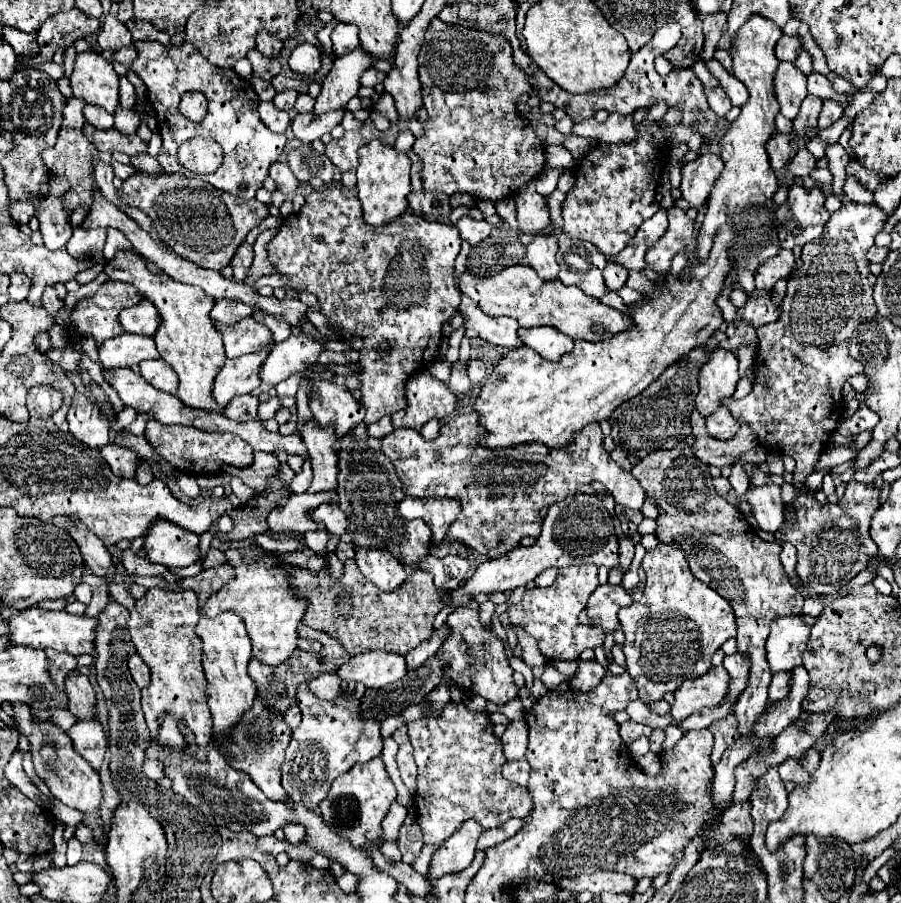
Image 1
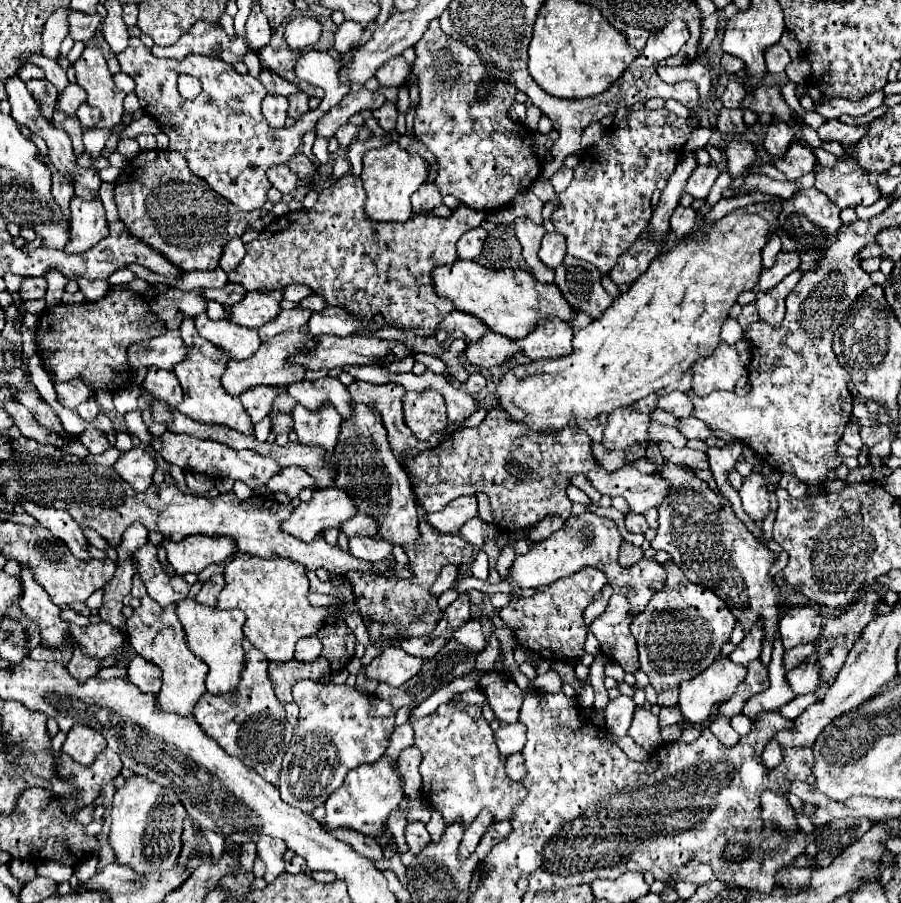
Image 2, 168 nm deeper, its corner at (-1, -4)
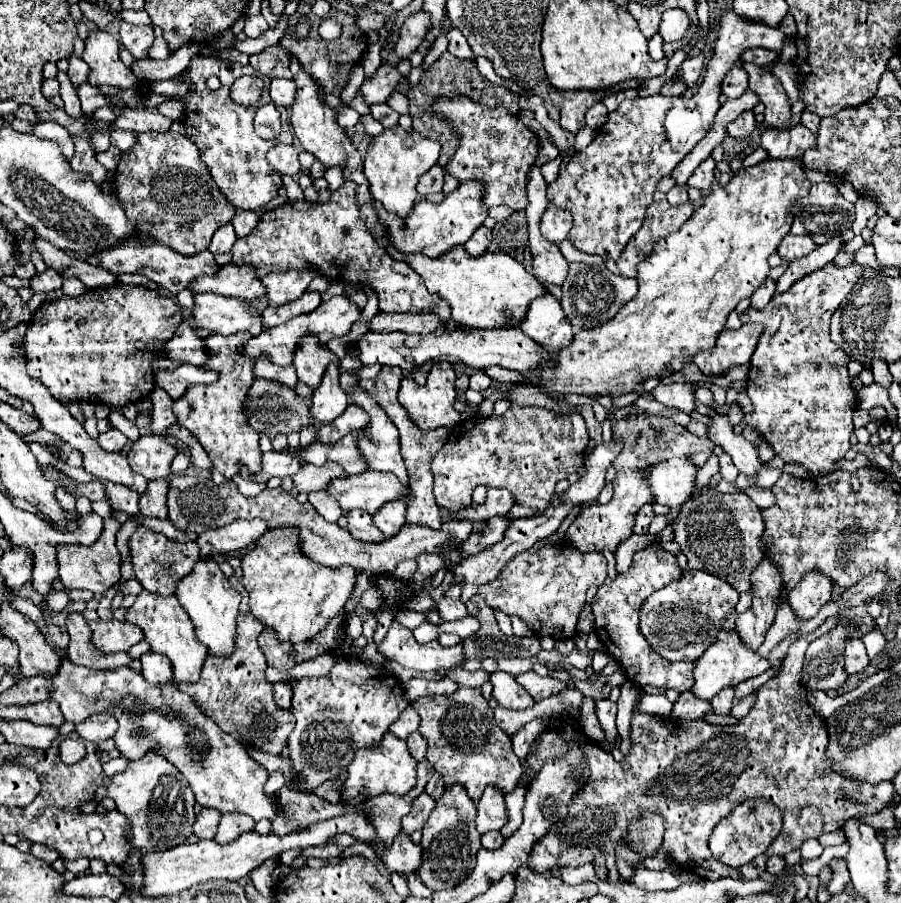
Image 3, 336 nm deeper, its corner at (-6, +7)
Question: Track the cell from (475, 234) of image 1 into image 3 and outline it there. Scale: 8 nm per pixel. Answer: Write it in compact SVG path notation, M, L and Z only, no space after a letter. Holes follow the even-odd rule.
M481 226L481 228L471 236L471 240L465 244L465 250L467 250L471 256L481 256L481 254L487 250L489 244L491 244L491 230L485 228L485 226Z

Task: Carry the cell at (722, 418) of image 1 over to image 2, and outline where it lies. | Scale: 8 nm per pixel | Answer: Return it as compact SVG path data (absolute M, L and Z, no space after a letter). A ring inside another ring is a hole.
M694 417L682 419L680 431L686 435L686 439L702 439L702 441L708 441L708 439L714 437L714 429L706 427L704 421L698 421Z

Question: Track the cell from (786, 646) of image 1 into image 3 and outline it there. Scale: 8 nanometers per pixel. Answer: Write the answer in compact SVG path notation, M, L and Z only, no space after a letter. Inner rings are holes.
M813 570L807 572L793 590L789 590L787 598L799 618L813 618L821 606L831 600L831 592L833 582L825 574Z

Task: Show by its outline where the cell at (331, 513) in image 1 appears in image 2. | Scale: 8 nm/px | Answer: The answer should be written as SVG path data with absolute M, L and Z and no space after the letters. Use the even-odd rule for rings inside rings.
M356 513L340 525L340 531L344 531L348 537L370 537L376 535L378 523L374 523L374 519L368 519L368 515Z

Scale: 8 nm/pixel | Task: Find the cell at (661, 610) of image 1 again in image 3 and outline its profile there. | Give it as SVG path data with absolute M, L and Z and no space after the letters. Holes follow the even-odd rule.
M689 570L645 600L641 608L641 632L665 660L697 660L715 642L725 616L735 610L737 602L739 592L727 582L707 572Z

